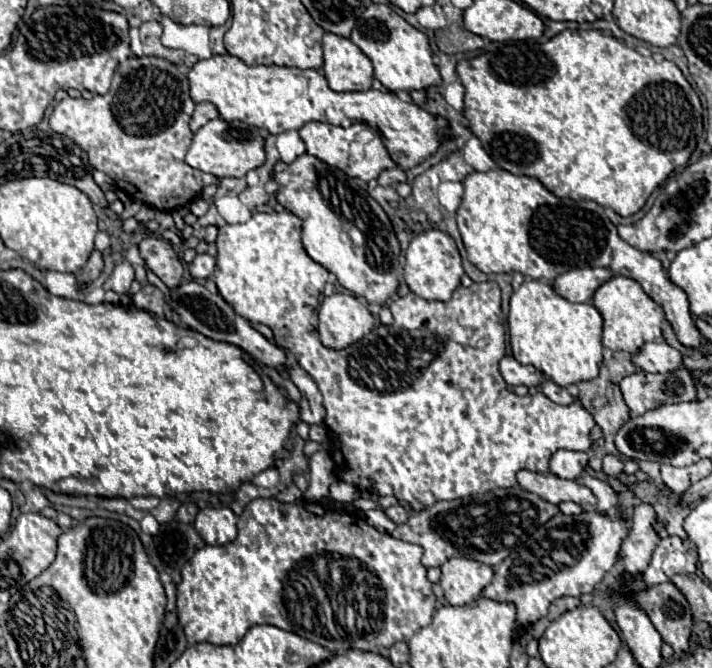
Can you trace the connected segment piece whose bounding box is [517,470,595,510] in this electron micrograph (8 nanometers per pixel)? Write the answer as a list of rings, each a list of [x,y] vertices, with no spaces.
[[[519,470],[517,482],[523,490],[529,490],[537,494],[539,498],[561,504],[561,502],[575,502],[581,504],[585,510],[593,508],[595,496],[589,488],[579,486],[575,480],[563,480],[553,476],[551,472],[531,472],[531,470]]]

